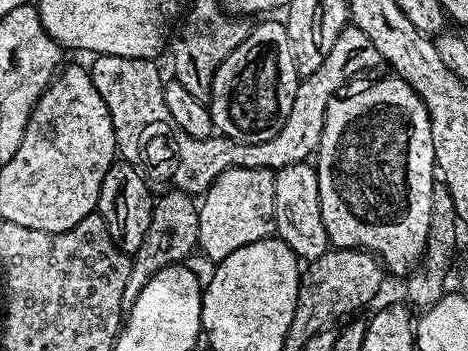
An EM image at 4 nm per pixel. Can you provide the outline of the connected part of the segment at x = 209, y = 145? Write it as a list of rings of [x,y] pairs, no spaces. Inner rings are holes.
[[[355,26],[342,29],[338,38],[334,38],[334,46],[330,46],[330,54],[326,54],[322,66],[318,66],[314,74],[303,77],[297,83],[294,106],[290,106],[290,114],[282,130],[278,130],[274,138],[261,144],[240,144],[237,140],[230,140],[219,134],[212,135],[209,140],[199,140],[190,138],[190,134],[182,134],[174,118],[170,118],[170,110],[166,110],[164,80],[156,69],[156,60],[96,56],[93,61],[90,64],[92,81],[98,94],[102,94],[102,102],[106,102],[106,110],[110,110],[117,153],[127,163],[139,168],[153,185],[168,184],[164,186],[178,192],[203,194],[216,181],[218,174],[222,174],[227,168],[279,170],[291,164],[303,164],[306,156],[320,146],[328,103],[355,72],[378,64],[378,57],[374,42],[370,42],[370,38],[362,34],[362,30]]]

